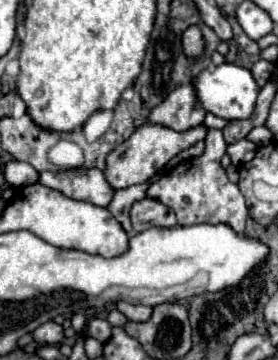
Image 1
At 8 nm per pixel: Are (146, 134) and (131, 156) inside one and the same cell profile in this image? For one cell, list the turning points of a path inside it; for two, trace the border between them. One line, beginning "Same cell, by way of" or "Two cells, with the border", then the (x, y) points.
Same cell, by way of (141, 147)

